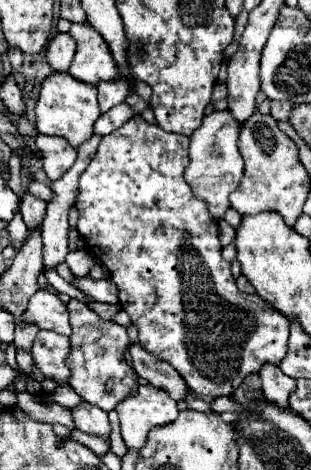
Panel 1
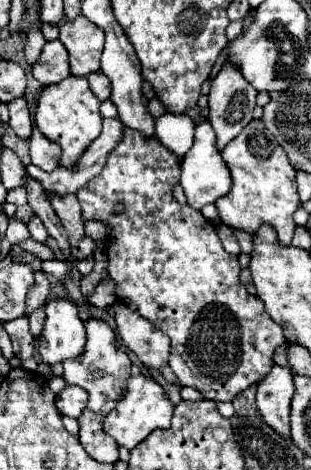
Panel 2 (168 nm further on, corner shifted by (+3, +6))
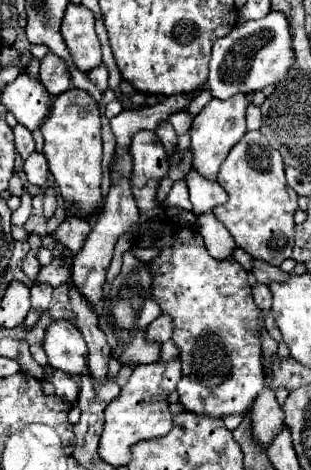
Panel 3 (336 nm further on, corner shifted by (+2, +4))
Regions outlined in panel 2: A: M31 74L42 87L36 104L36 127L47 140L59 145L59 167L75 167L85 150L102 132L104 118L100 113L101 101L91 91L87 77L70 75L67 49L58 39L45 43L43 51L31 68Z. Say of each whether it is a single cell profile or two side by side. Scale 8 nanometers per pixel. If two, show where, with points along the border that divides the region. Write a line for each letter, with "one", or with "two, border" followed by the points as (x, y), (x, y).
A: two, border (69, 75), (56, 83), (42, 87)

